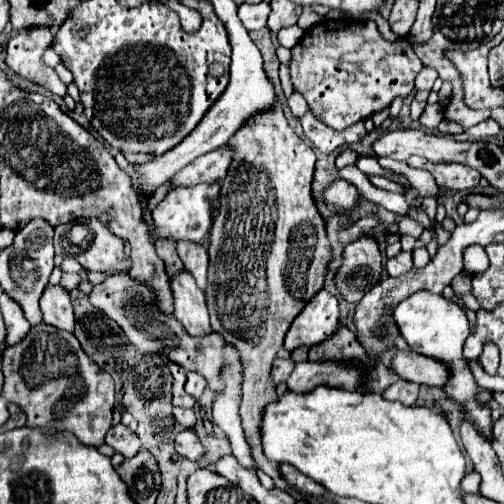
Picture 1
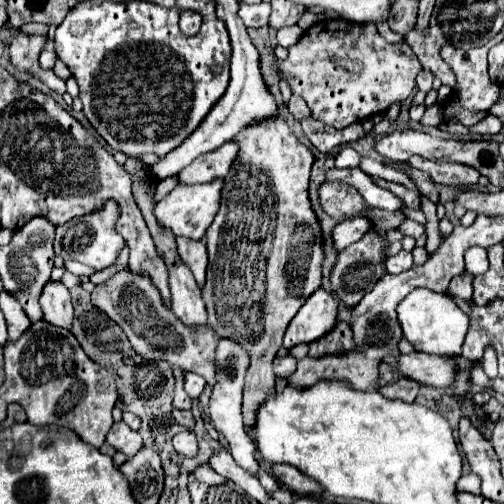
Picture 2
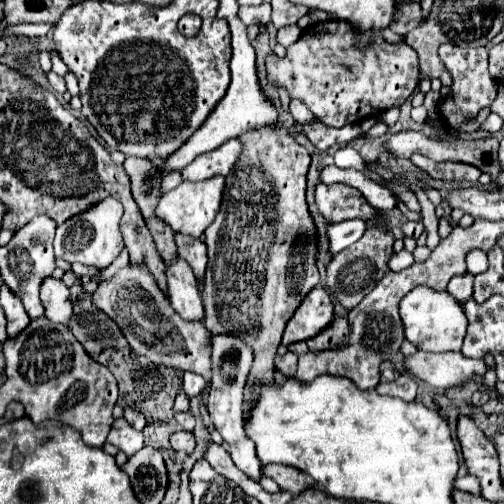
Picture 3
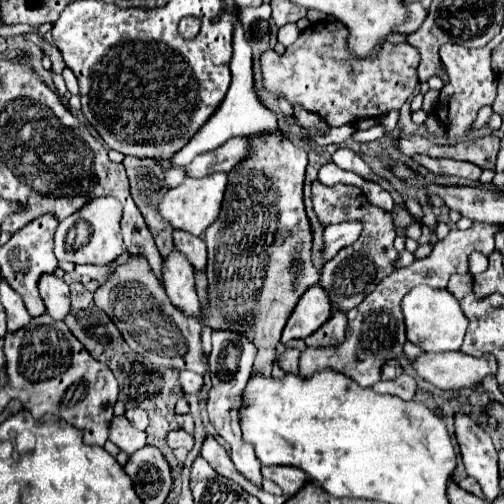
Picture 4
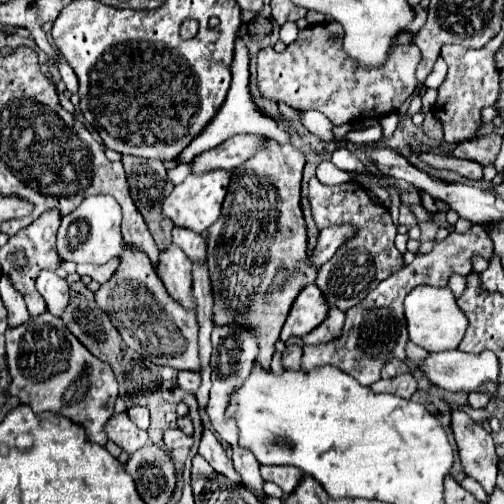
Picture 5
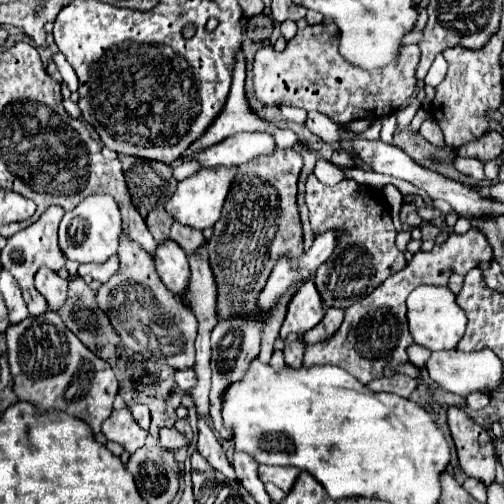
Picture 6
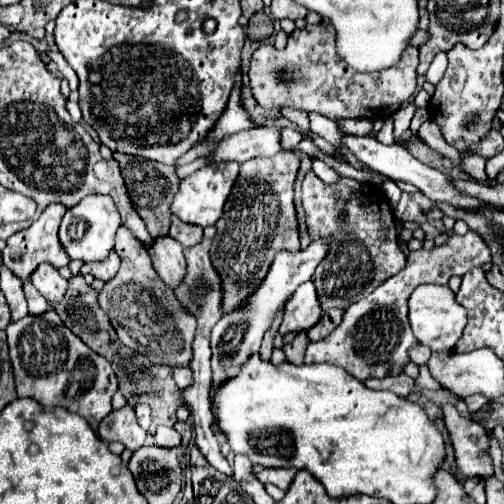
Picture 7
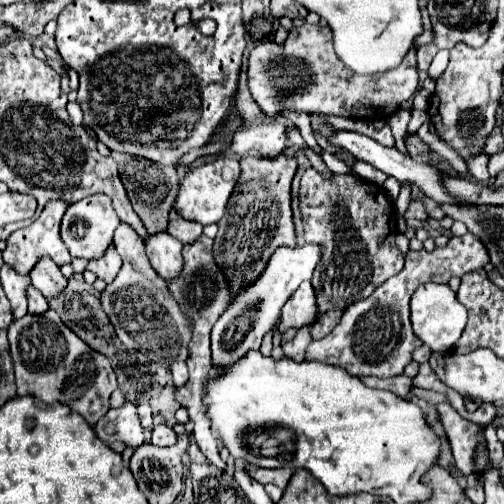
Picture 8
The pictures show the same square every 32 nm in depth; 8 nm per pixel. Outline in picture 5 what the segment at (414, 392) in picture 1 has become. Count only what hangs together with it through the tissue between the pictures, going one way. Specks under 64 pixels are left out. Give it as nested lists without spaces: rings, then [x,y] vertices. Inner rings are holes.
[[[400,374],[400,376],[390,378],[390,380],[378,380],[370,388],[374,392],[388,392],[388,394],[396,394],[396,396],[408,400],[416,392],[416,380],[412,374]]]

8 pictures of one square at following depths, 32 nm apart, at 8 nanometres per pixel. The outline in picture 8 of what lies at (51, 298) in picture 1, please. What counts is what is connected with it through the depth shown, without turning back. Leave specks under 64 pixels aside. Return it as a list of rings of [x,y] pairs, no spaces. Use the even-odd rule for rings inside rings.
[[[40,260],[40,264],[36,264],[36,268],[30,272],[30,280],[32,286],[46,298],[60,296],[68,284],[68,280],[60,272],[60,266],[52,264],[52,260]]]

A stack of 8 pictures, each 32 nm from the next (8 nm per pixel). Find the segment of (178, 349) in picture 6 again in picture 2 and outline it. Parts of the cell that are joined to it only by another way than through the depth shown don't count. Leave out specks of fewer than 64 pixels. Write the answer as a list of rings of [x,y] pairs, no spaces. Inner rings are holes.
[[[130,270],[116,272],[110,280],[96,286],[92,292],[92,304],[106,312],[128,336],[134,350],[148,360],[162,360],[176,364],[186,372],[196,372],[206,378],[210,386],[216,386],[216,346],[220,336],[208,332],[208,328],[196,328],[192,332],[186,324],[176,320],[170,308],[160,304],[160,294],[142,276],[132,276]]]

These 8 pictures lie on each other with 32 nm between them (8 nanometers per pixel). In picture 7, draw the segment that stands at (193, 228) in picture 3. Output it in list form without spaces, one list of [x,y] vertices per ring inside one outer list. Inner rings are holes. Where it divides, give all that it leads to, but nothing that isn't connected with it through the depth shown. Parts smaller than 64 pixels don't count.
[[[216,164],[216,168],[214,166],[200,168],[198,172],[194,172],[192,176],[180,182],[180,188],[170,204],[170,212],[178,216],[182,222],[200,228],[216,224],[216,220],[222,216],[222,208],[228,198],[228,192],[232,190],[232,184],[236,180],[236,172],[238,172],[238,164]]]

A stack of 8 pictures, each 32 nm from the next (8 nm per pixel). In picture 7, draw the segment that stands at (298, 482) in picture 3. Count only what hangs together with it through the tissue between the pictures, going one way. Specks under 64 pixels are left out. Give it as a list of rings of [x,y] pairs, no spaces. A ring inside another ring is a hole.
[[[256,466],[256,476],[260,482],[272,482],[282,490],[288,490],[288,486],[292,484],[298,468],[266,468],[266,466]]]

